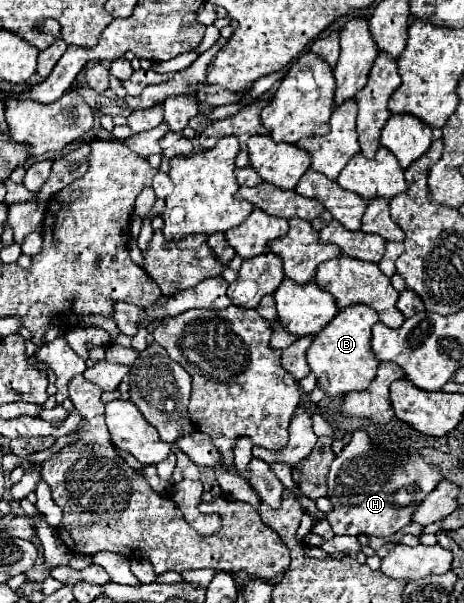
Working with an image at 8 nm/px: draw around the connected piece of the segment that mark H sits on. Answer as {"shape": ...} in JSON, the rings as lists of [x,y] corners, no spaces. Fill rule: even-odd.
{"shape":[[[355,429],[349,445],[333,459],[329,469],[329,493],[333,511],[327,521],[335,535],[373,535],[391,539],[399,529],[411,523],[413,511],[419,503],[437,487],[441,473],[423,461],[415,449],[409,453],[397,453],[391,449],[379,449],[365,429]]]}

